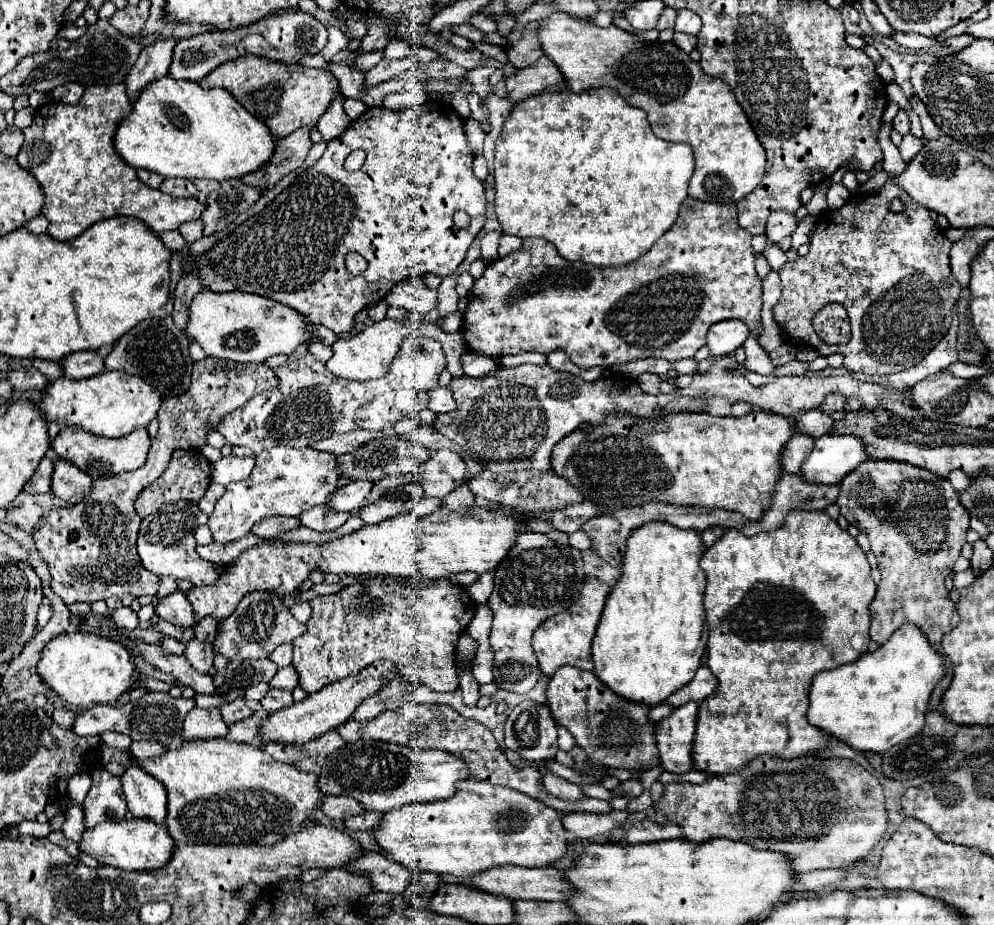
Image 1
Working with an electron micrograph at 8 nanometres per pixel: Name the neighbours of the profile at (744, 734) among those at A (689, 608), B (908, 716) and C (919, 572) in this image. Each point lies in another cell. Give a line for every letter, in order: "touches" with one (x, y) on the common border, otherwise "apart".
A: touches (703, 599)
B: touches (809, 691)
C: touches (869, 613)

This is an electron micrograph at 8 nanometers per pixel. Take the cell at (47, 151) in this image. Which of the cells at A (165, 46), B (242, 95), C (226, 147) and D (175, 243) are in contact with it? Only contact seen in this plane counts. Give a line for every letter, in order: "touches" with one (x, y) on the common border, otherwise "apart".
A: touches (127, 93)
B: apart
C: touches (115, 145)
D: touches (168, 230)

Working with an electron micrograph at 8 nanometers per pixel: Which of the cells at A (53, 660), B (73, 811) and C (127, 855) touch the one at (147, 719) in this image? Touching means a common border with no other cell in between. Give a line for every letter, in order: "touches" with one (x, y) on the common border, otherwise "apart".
A: touches (99, 703)
B: apart
C: apart

